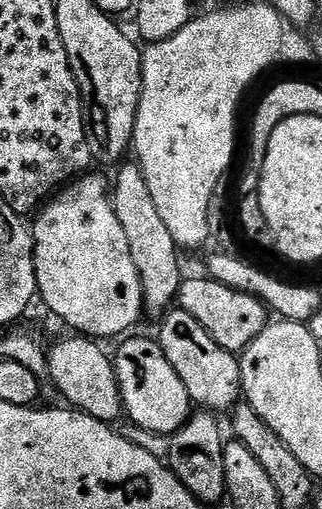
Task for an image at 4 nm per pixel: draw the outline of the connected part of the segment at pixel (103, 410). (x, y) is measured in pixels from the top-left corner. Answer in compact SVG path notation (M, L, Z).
M70 336L74 338L66 338L63 342L58 342L54 347L49 347L48 361L50 363L50 382L55 386L64 397L67 398L69 405L76 410L83 410L86 414L91 414L96 420L117 423L117 418L123 417L122 397L120 396L120 388L116 380L116 372L114 364L109 353L105 354L101 350L97 341L91 340L86 336Z

